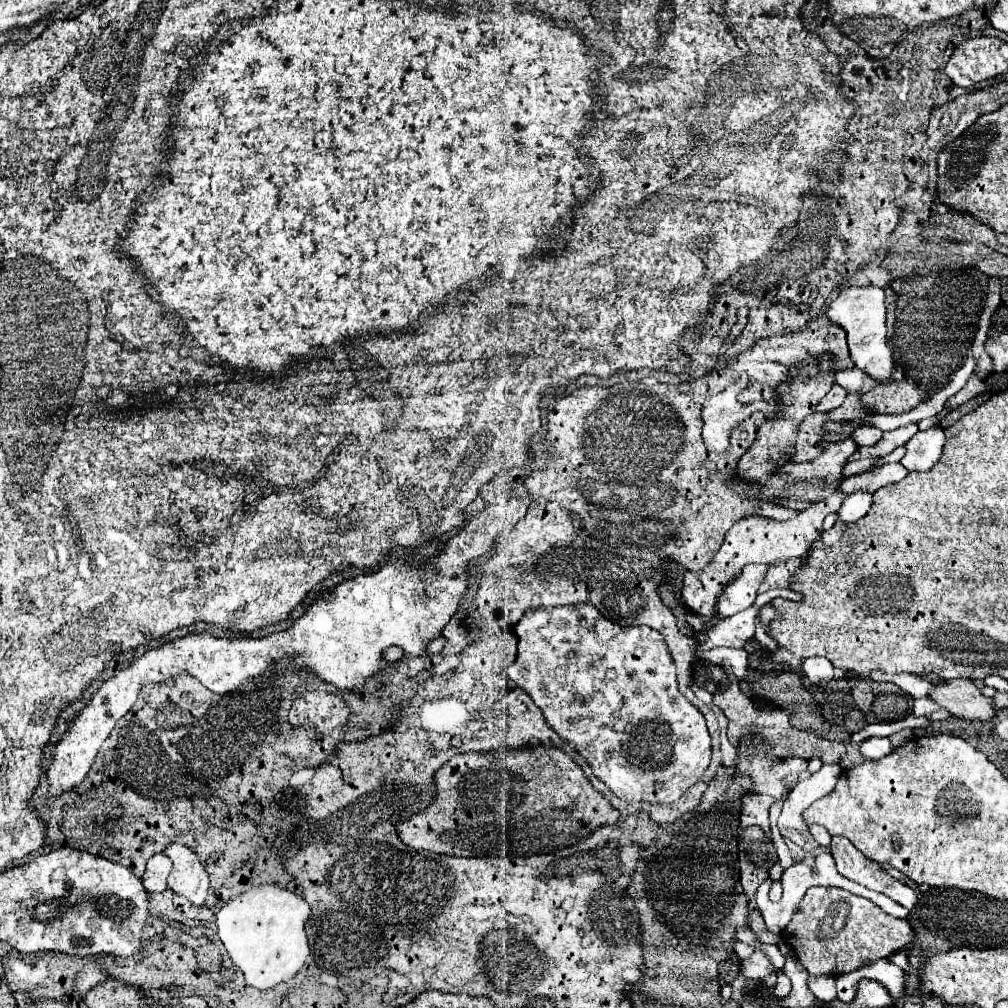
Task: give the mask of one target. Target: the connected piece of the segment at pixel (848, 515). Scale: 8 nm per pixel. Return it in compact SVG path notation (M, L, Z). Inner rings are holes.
M858 490L854 494L850 494L842 508L838 510L838 520L840 522L856 522L860 520L862 516L868 514L868 510L872 508L872 494L870 492L864 492L864 490Z

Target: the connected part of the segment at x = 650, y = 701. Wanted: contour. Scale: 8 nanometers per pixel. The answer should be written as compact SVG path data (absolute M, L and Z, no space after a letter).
M582 602L582 604L570 604L570 606L556 606L556 608L538 608L538 610L526 610L522 620L512 628L512 632L518 636L518 654L516 660L508 666L506 674L510 680L514 680L526 694L534 700L534 704L542 710L542 716L546 718L548 726L558 732L562 740L568 740L576 746L576 750L588 760L588 764L594 770L594 776L598 776L620 800L624 802L650 802L650 804L672 804L676 802L692 784L696 784L704 770L710 764L710 734L706 728L706 720L700 714L696 706L692 706L678 690L676 682L676 666L672 662L672 656L668 652L668 646L660 632L648 628L648 626L618 626L604 618L594 606Z

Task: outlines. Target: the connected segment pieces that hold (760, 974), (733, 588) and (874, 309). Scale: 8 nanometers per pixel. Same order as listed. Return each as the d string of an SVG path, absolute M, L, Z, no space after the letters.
M754 950L746 960L740 960L740 966L742 966L742 974L750 980L762 980L776 972L764 950Z
M748 564L742 568L742 574L726 586L726 590L718 598L716 606L716 618L728 618L732 614L738 614L754 604L758 596L758 586L762 584L762 578L766 574L766 564Z
M848 286L842 288L838 298L830 302L826 308L826 316L832 324L838 324L844 328L848 338L848 350L850 358L856 368L860 368L864 374L868 374L878 384L894 384L900 380L896 376L896 366L892 360L892 352L888 348L886 340L886 306L884 306L884 290L878 286Z

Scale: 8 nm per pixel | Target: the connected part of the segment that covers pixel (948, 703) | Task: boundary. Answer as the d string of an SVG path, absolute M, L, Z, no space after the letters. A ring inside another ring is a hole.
M968 678L942 680L928 692L928 698L946 708L956 718L966 720L990 720L996 710L990 698L982 696L982 692Z

